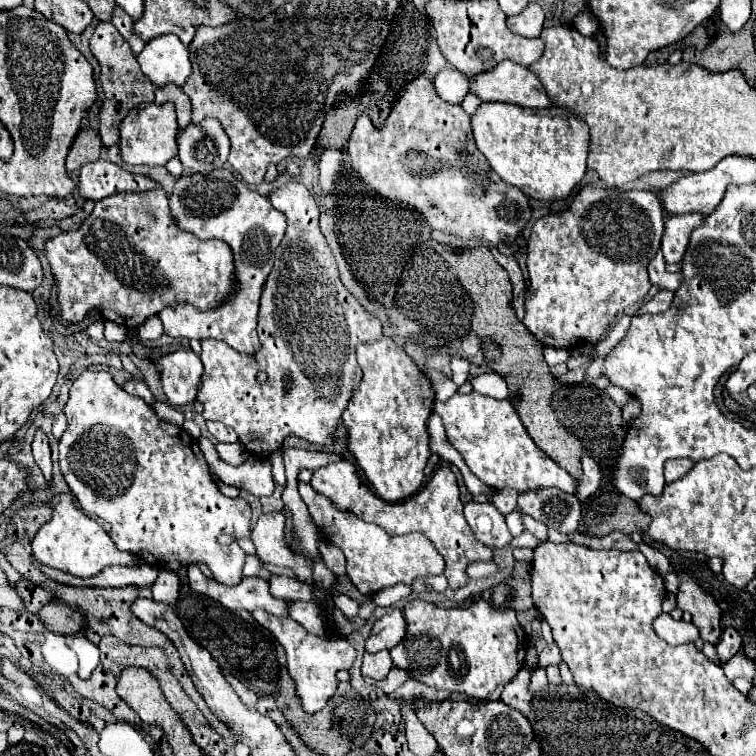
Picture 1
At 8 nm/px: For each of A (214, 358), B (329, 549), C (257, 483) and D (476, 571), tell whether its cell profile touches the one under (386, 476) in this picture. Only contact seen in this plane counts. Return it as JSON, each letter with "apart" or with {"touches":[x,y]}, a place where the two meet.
{"A":{"touches":[360,373]},"B":"apart","C":"apart","D":"apart"}

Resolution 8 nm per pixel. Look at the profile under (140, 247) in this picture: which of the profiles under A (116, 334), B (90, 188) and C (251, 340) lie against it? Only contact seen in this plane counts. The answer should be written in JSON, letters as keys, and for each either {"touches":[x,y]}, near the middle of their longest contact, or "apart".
{"A":{"touches":[116,323]},"B":{"touches":[126,191]},"C":{"touches":[200,239]}}

